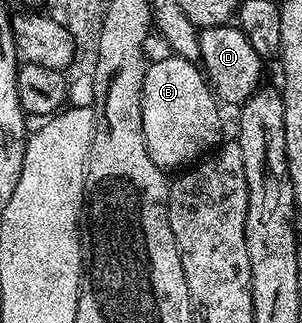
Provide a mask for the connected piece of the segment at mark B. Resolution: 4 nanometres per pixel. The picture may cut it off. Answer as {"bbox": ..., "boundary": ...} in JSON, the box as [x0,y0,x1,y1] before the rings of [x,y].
{"bbox":[143,55,222,171],"boundary":[[[173,55],[152,61],[143,79],[143,133],[151,160],[163,171],[176,171],[217,146],[222,129],[217,104],[217,96],[197,64]]]}

